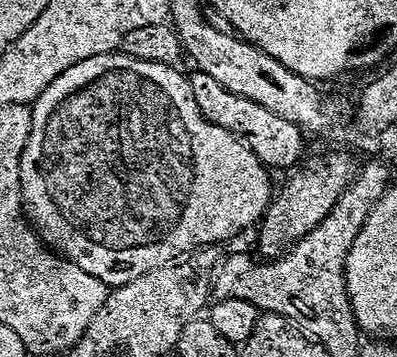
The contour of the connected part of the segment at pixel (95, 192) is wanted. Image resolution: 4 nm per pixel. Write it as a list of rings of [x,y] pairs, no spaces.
[[[124,52],[83,60],[83,64],[75,64],[75,68],[63,72],[63,76],[55,80],[55,84],[51,84],[41,93],[33,110],[33,131],[21,161],[21,172],[24,205],[31,215],[34,227],[45,226],[45,186],[49,186],[49,194],[57,194],[57,202],[61,202],[65,210],[73,210],[77,218],[85,218],[85,222],[93,226],[93,242],[69,242],[69,234],[49,234],[49,238],[57,238],[61,246],[69,246],[73,254],[77,254],[77,250],[85,250],[85,254],[89,254],[89,258],[97,262],[97,277],[110,288],[131,284],[131,280],[139,280],[139,276],[147,276],[147,272],[155,272],[155,268],[163,268],[195,250],[216,247],[221,244],[217,242],[225,242],[228,238],[251,229],[253,225],[254,229],[264,219],[275,198],[273,182],[269,179],[271,174],[266,165],[260,161],[252,147],[242,141],[236,133],[206,117],[198,91],[184,78],[180,69],[171,72],[171,66],[164,66],[162,62],[139,60]]]

